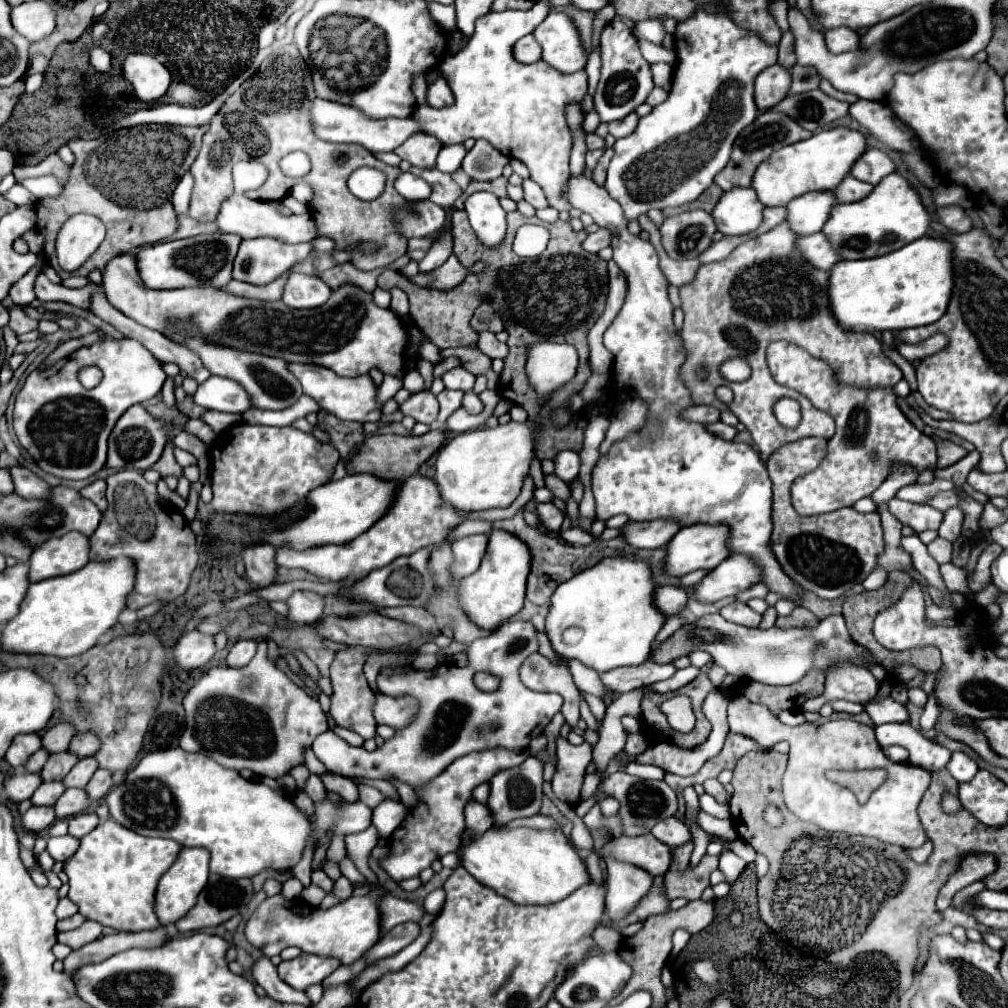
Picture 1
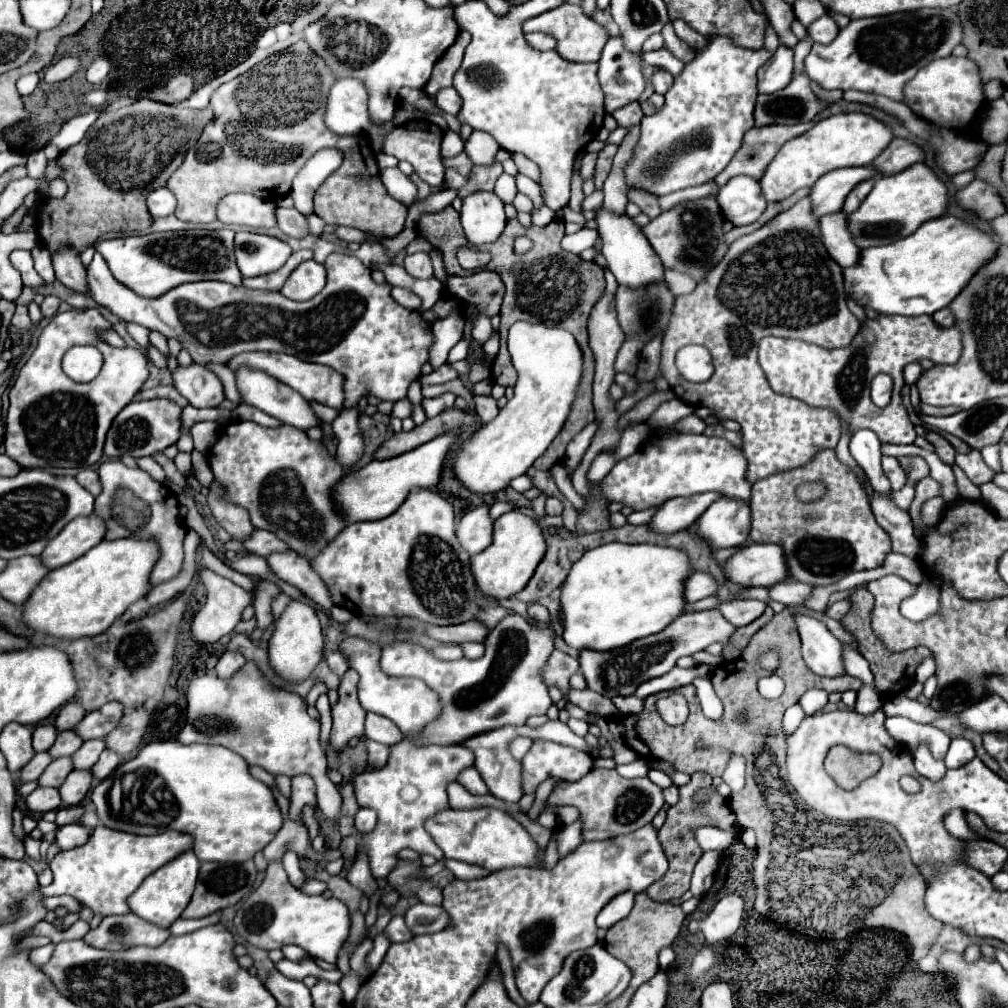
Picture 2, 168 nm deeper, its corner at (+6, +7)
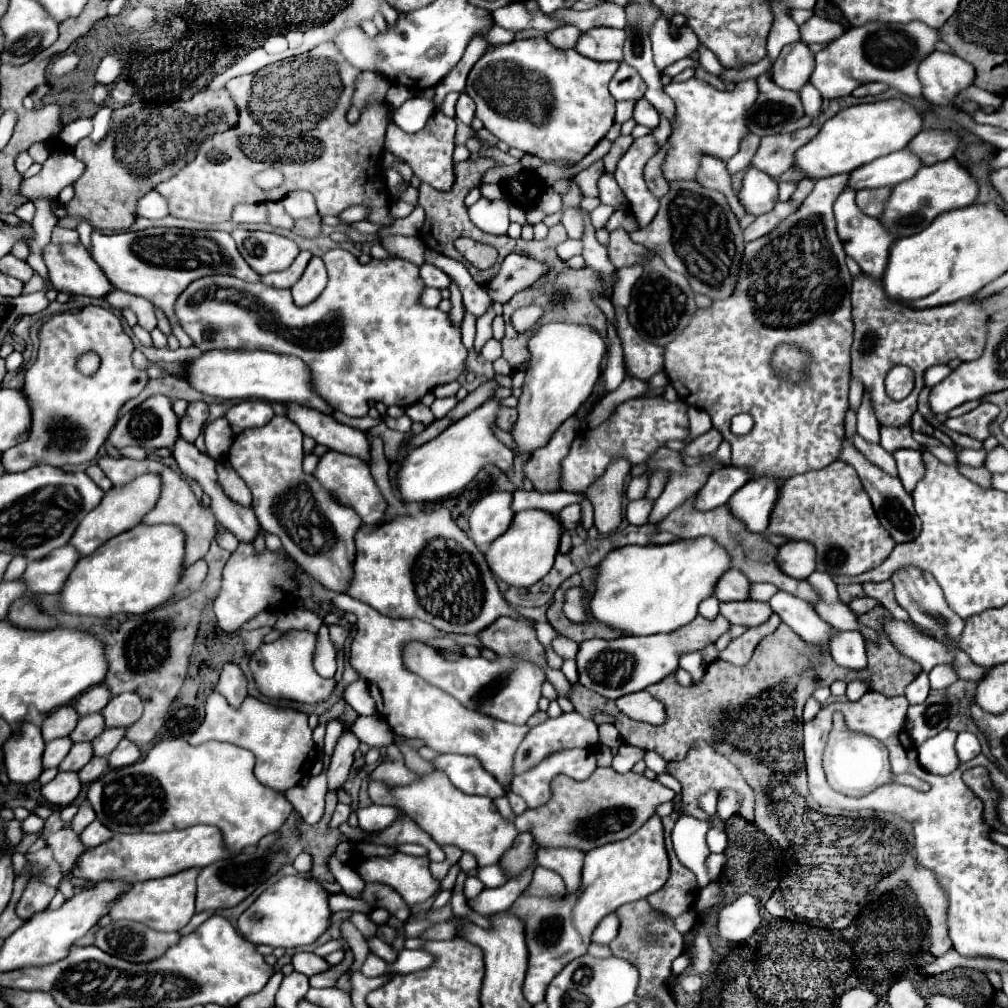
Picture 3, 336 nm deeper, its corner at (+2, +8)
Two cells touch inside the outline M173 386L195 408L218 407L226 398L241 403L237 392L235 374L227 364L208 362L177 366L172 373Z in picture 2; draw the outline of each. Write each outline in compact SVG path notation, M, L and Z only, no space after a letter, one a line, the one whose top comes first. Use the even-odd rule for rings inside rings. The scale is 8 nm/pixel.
M208 362L203 364L203 366L220 377L221 382L225 386L225 396L227 396L230 401L239 405L239 403L241 403L240 393L237 392L235 374L233 374L233 370L228 368L227 364L221 363Z
M192 363L188 367L177 366L172 373L173 386L195 408L218 407L227 396L220 377L205 366Z

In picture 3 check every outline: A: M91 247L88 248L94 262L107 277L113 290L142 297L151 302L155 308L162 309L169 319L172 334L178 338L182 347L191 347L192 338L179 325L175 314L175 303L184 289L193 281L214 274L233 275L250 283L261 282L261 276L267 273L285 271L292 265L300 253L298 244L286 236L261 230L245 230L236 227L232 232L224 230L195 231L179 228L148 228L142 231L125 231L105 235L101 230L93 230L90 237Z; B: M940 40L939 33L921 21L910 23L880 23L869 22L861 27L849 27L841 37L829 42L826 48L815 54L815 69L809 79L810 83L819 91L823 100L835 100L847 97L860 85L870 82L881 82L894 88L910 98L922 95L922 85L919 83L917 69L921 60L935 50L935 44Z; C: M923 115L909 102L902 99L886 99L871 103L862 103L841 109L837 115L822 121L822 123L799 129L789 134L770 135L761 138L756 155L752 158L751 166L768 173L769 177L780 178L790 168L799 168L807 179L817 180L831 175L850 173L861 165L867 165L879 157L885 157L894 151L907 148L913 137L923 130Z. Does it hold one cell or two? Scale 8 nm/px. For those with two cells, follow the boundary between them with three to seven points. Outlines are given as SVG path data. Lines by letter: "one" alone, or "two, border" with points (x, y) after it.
A: two, border (231, 232), (230, 236), (239, 254), (261, 275)
B: one
C: two, border (820, 124), (815, 136), (794, 154), (793, 166)

